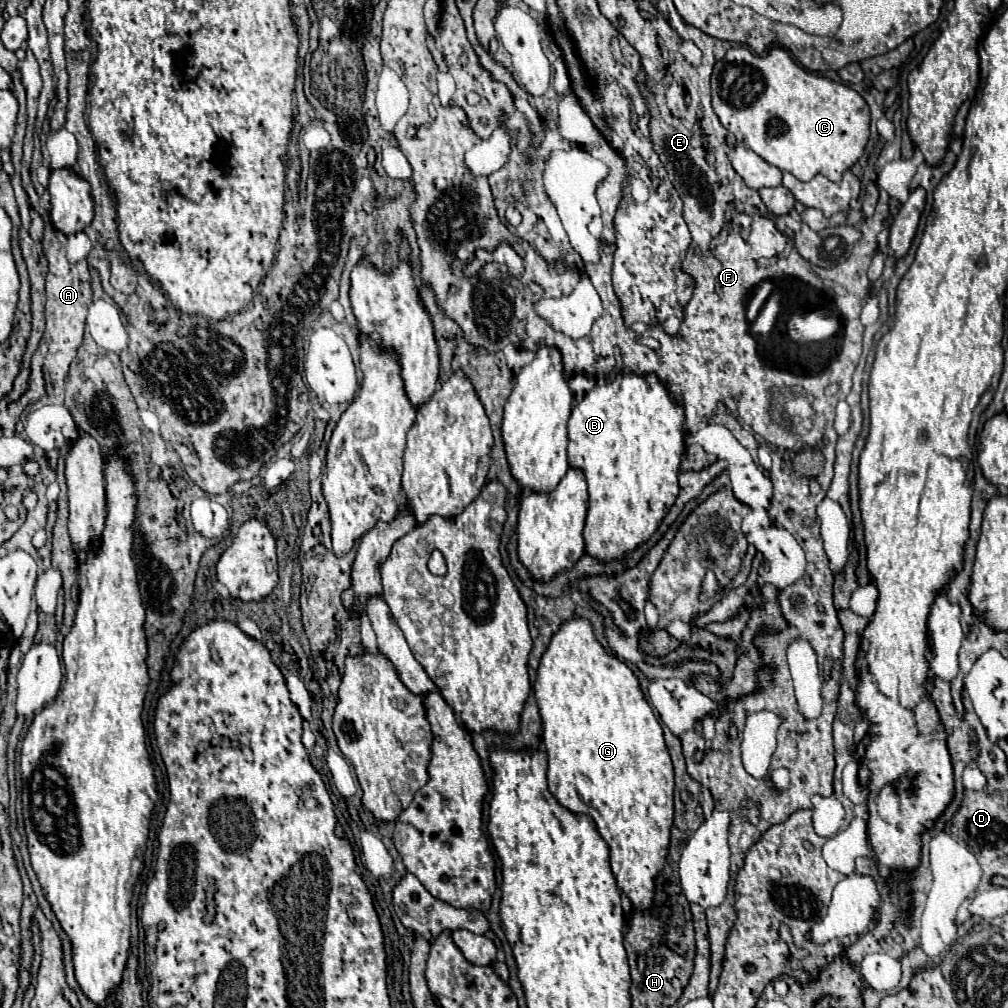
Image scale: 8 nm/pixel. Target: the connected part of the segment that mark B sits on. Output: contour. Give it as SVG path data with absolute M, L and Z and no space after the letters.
M618 374L608 384L596 384L572 410L568 422L568 462L580 466L588 482L588 518L584 528L586 554L598 560L620 558L644 544L658 528L678 496L678 470L684 454L684 406L656 374Z

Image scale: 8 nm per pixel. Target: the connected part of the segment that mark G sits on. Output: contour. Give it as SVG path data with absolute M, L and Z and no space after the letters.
M570 618L564 624L560 624L560 628L552 634L552 638L548 642L548 648L542 654L542 660L538 664L536 682L534 682L534 694L536 694L540 716L542 716L542 742L544 742L546 752L548 752L548 788L550 788L550 792L568 810L578 812L578 814L588 814L588 816L594 818L600 836L608 842L610 864L612 864L612 872L616 876L618 886L630 898L632 908L648 910L652 906L652 898L654 898L654 878L662 870L666 854L668 854L670 826L672 826L672 816L674 816L674 804L672 804L674 772L672 772L672 762L670 762L670 756L668 756L668 750L666 750L666 742L664 742L664 736L662 736L662 726L660 726L658 718L654 716L650 704L646 702L638 678L634 676L634 672L624 662L620 662L616 656L612 656L598 642L598 638L594 634L594 626L590 624L590 620L586 620L586 618Z

